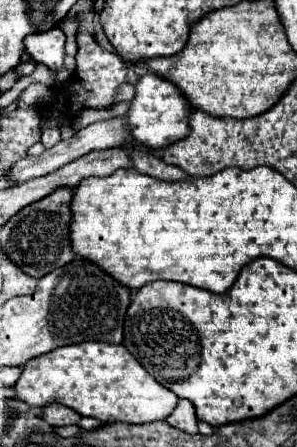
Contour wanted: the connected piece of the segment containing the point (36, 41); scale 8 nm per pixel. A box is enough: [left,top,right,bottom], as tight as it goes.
[25,28,65,72]

